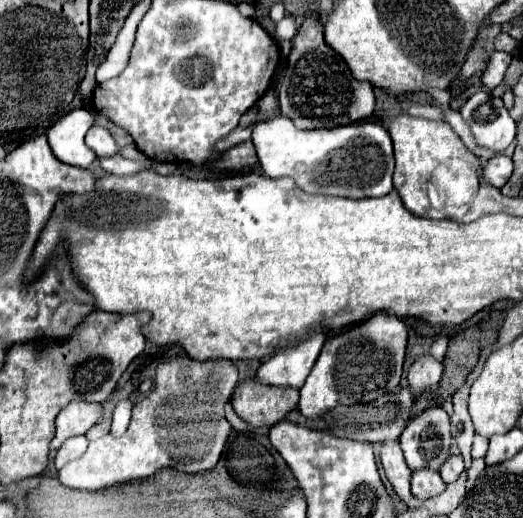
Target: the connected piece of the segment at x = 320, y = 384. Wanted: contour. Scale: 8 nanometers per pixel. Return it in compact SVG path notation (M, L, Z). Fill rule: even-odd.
M377 312L361 324L337 336L331 336L323 344L323 350L311 374L301 388L301 414L313 418L339 404L367 404L377 400L385 392L393 392L401 382L407 334L409 328L403 318L387 312Z

